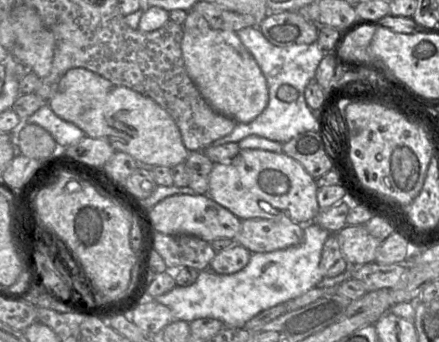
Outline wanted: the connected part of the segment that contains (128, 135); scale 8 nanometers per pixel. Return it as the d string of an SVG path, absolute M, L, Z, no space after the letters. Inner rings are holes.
M71 68L61 78L48 105L61 119L79 127L86 136L108 142L115 151L125 152L147 167L173 167L184 163L189 151L183 144L180 130L171 115L152 98L128 87L116 85L86 68Z

